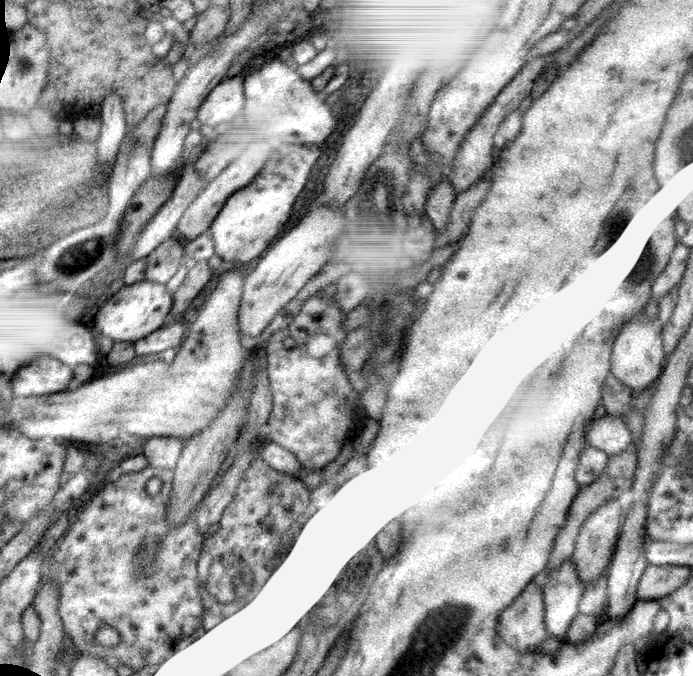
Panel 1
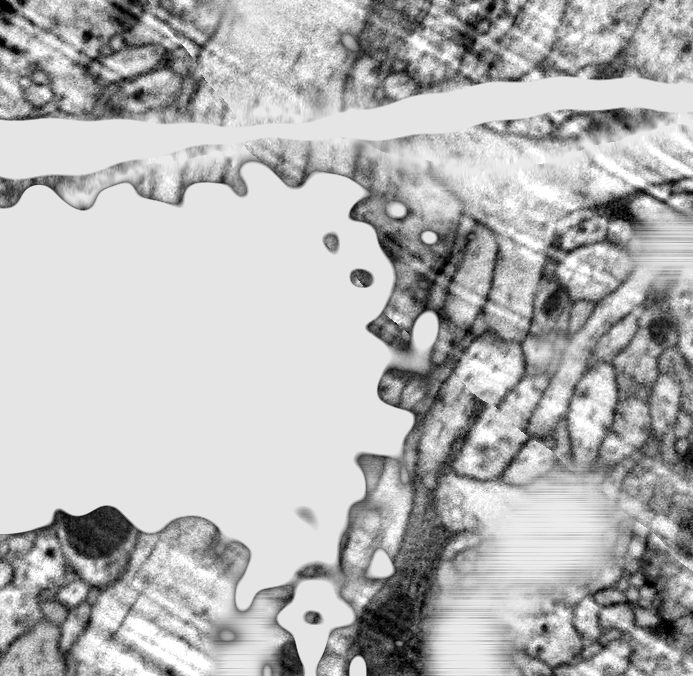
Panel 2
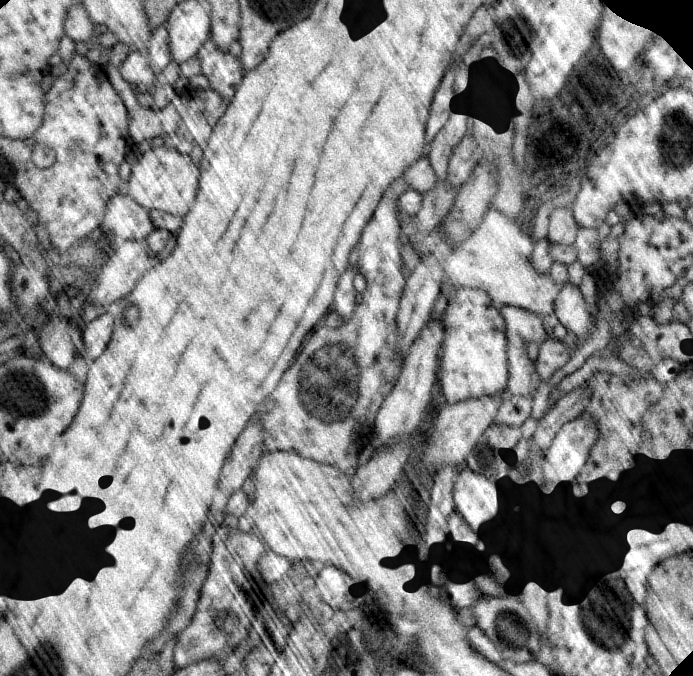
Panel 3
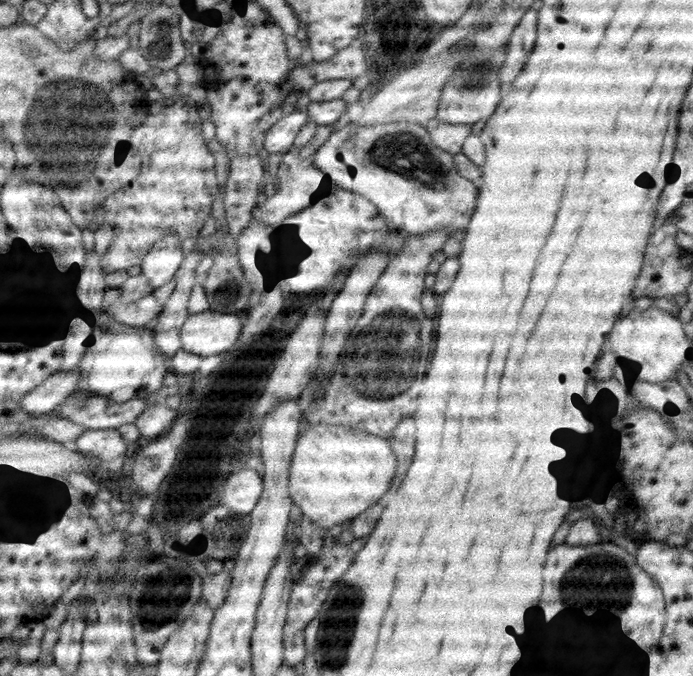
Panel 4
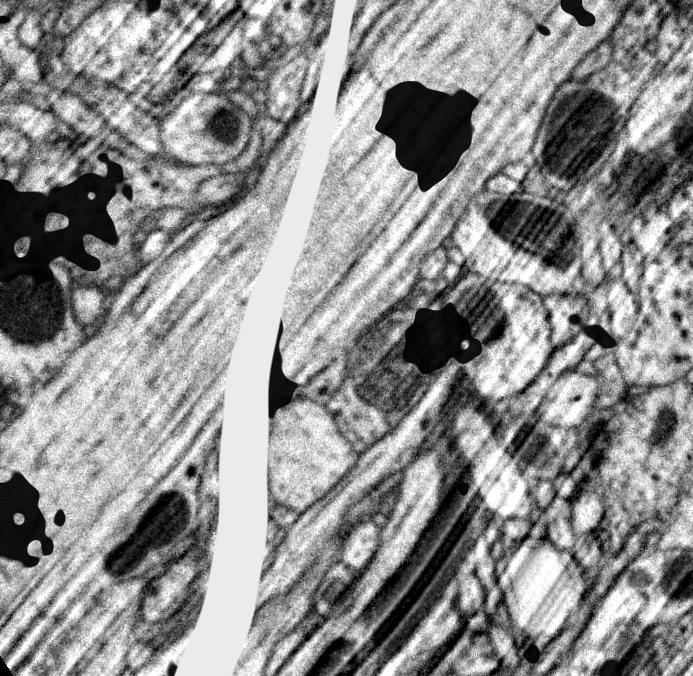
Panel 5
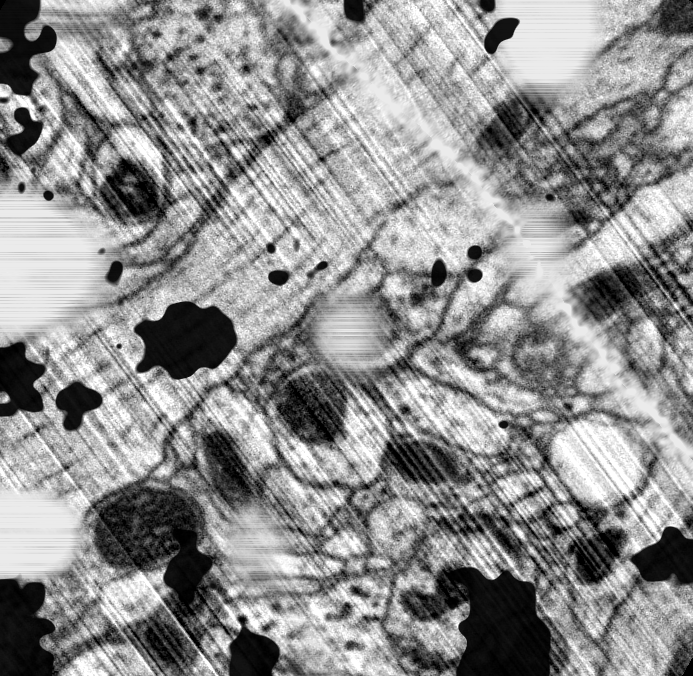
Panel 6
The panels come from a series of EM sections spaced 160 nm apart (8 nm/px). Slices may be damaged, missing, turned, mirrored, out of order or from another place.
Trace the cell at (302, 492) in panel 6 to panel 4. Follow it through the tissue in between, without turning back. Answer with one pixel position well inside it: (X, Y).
(299, 182)

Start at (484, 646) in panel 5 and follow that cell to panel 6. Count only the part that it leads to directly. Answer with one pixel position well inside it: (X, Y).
(646, 339)

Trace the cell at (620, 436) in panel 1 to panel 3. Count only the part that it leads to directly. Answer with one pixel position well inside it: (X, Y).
(126, 220)

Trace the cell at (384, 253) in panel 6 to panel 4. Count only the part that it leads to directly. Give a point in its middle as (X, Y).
(336, 473)

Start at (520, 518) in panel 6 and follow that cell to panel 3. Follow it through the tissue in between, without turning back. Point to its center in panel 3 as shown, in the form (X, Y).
(563, 462)

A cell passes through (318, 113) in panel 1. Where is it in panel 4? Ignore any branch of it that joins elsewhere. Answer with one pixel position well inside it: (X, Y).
(413, 185)

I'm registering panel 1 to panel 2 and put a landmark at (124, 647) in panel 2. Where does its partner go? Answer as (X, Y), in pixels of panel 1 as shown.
(689, 28)

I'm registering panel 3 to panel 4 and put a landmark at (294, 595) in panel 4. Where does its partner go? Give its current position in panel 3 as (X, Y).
(224, 612)

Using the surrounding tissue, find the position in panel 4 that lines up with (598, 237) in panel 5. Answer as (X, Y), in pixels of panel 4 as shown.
(371, 108)

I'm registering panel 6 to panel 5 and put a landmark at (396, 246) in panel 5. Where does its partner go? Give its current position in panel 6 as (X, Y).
(244, 337)

